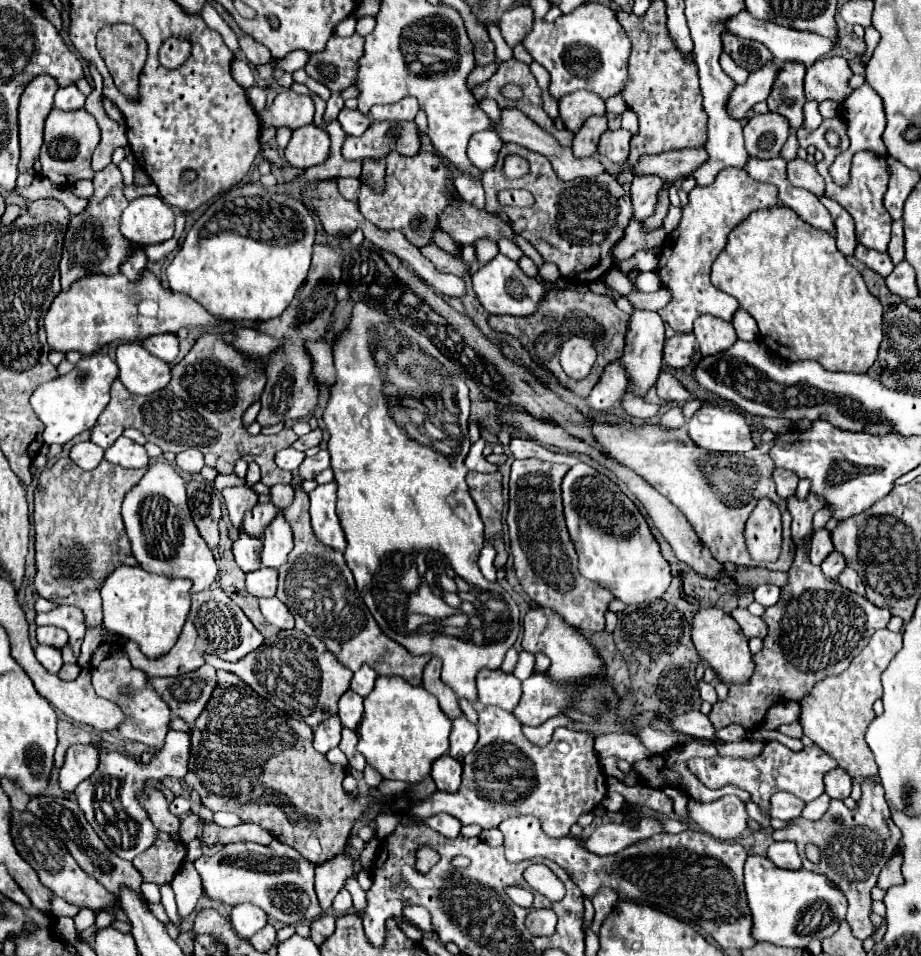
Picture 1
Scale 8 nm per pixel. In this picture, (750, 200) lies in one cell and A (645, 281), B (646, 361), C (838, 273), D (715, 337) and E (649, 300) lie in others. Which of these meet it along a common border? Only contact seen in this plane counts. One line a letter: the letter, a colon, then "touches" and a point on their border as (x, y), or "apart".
A: touches (659, 278)
B: touches (661, 317)
C: touches (722, 251)
D: touches (711, 315)
E: touches (669, 300)

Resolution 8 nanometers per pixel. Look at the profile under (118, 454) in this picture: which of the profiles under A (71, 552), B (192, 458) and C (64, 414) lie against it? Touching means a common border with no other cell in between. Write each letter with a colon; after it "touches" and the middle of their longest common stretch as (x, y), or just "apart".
A: touches (123, 467)
B: apart
C: apart

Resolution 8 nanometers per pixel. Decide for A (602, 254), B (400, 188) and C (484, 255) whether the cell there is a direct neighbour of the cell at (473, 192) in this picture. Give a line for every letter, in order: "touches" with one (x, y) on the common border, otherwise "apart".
A: touches (484, 193)
B: touches (456, 190)
C: apart

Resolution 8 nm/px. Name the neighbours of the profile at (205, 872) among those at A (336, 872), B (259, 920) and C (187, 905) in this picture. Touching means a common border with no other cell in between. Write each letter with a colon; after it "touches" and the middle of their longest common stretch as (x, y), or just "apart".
A: touches (315, 890)
B: touches (255, 905)
C: touches (199, 877)

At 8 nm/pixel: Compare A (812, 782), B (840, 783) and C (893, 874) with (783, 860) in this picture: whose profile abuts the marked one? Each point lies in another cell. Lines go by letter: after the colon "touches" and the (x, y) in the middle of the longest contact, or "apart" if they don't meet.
A: apart
B: apart
C: apart

